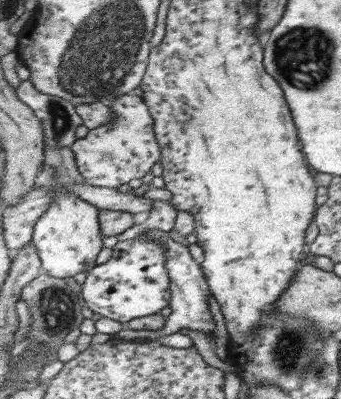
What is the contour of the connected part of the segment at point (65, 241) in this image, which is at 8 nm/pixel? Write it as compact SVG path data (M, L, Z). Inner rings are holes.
M44 165L42 171L52 177L46 187L58 189L58 196L36 223L32 243L37 246L44 272L52 277L71 281L78 273L88 275L98 267L97 259L104 249L100 209L75 192L62 190L62 178L56 174L56 166Z

